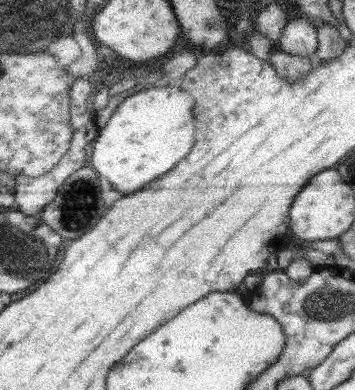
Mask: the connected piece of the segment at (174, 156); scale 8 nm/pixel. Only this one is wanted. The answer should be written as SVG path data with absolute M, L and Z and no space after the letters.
M178 84L150 86L142 89L140 94L136 94L136 92L131 93L129 97L126 97L124 101L118 105L106 125L102 128L98 128L98 135L96 135L94 142L92 142L94 148L92 150L92 157L90 157L89 160L92 168L96 170L98 176L106 178L114 190L118 190L118 192L122 192L122 194L128 194L128 192L136 192L136 190L140 190L140 188L142 188L144 184L148 184L150 180L156 180L158 176L162 176L162 174L166 174L170 168L174 168L174 166L176 166L176 164L178 164L178 162L190 152L190 148L192 148L192 138L194 138L194 124L196 124L194 112L192 112L190 108L192 108L192 100L188 100L188 96L184 96L184 92L178 87Z

